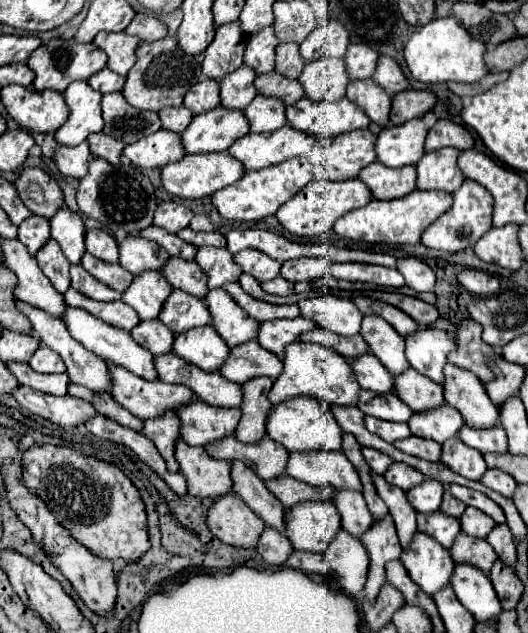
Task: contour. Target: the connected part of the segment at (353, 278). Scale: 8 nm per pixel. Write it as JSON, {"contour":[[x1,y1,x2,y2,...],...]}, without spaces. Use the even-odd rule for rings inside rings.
{"contour":[[330,264,330,274,348,282,372,282,386,288,402,288,404,278,398,270,374,264]]}

